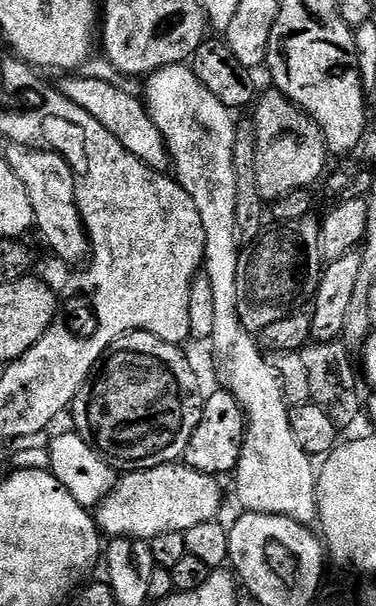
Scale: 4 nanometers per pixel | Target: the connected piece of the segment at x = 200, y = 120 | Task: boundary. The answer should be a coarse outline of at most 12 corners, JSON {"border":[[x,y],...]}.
{"border":[[188,64],[143,101],[206,232],[245,511],[317,521],[313,455],[238,314],[237,119]]}

